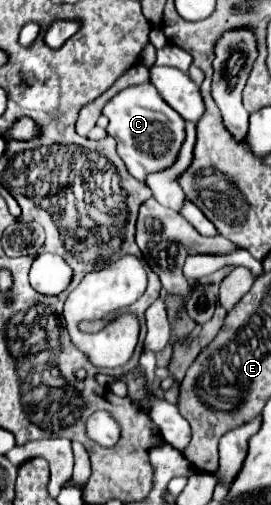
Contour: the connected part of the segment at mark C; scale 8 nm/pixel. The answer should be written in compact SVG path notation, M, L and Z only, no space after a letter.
M151 82L121 90L111 102L107 102L103 114L109 118L107 132L117 140L117 152L121 160L137 180L145 182L145 174L165 170L175 162L185 140L183 118L159 96Z

